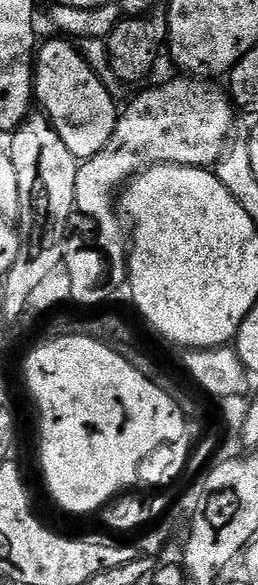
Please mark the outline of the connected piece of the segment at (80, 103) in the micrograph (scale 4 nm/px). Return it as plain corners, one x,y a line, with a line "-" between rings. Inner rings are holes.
59,40
43,42
34,54
34,97
62,143
66,143
66,151
85,162
110,143
118,108
109,86
86,63
79,48
71,40

